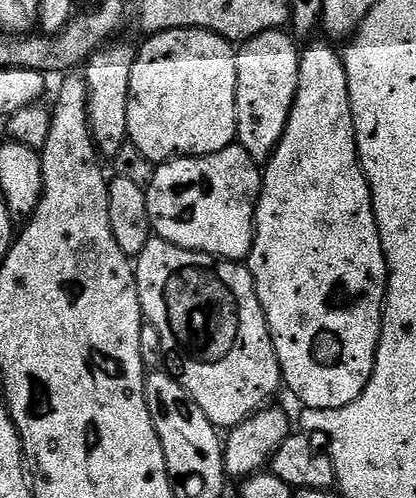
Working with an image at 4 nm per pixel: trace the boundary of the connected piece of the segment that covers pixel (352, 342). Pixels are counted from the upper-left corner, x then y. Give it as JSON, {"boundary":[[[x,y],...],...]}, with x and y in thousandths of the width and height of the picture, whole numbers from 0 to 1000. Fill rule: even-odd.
{"boundary":[[[740,88],[719,108],[719,165],[704,223],[695,231],[685,271],[671,281],[661,305],[642,317],[630,341],[632,382],[623,386],[623,412],[613,418],[613,486],[603,492],[603,514],[591,518],[589,530],[608,552],[618,600],[637,624],[651,679],[661,683],[661,711],[680,747],[680,773],[700,779],[700,789],[721,805],[721,815],[740,821],[817,821],[849,809],[849,801],[858,801],[868,785],[877,785],[897,753],[921,655],[921,610],[930,606],[930,514],[921,508],[916,472],[897,424],[892,378],[863,325],[863,297],[839,199],[839,159],[825,133],[825,116],[817,100],[757,88]]]}

